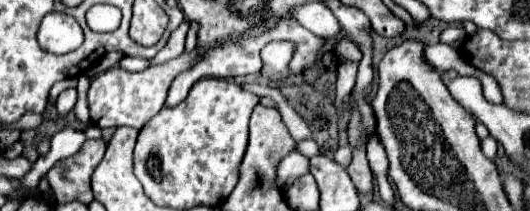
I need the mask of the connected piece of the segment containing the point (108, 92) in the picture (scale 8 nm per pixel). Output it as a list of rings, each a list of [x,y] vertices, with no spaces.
[[[195,49],[195,51],[185,51],[177,59],[171,59],[167,63],[149,67],[149,69],[141,71],[141,73],[129,73],[129,71],[123,71],[119,67],[113,67],[113,69],[101,73],[99,77],[95,77],[91,81],[89,95],[87,95],[93,125],[97,125],[101,129],[105,129],[105,127],[121,127],[121,125],[129,125],[129,127],[141,129],[153,115],[157,115],[161,111],[163,101],[165,101],[167,91],[169,91],[169,83],[179,73],[183,73],[189,67],[197,65],[203,55],[205,55],[205,49]]]

